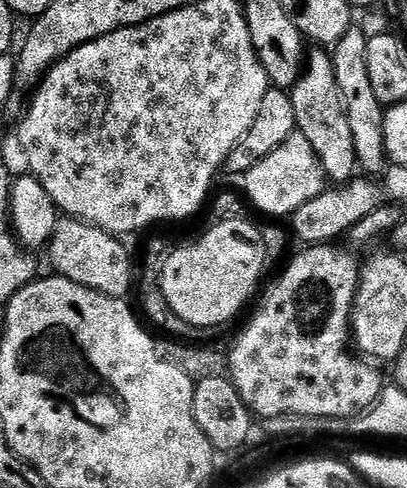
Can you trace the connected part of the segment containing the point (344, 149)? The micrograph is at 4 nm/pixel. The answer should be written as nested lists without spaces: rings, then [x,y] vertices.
[[[314,49],[304,59],[302,74],[289,88],[292,109],[296,109],[297,134],[308,137],[308,145],[316,153],[331,184],[341,185],[355,178],[359,170],[356,145],[352,145],[352,125],[348,125],[348,113],[336,85],[333,58],[325,50]]]

